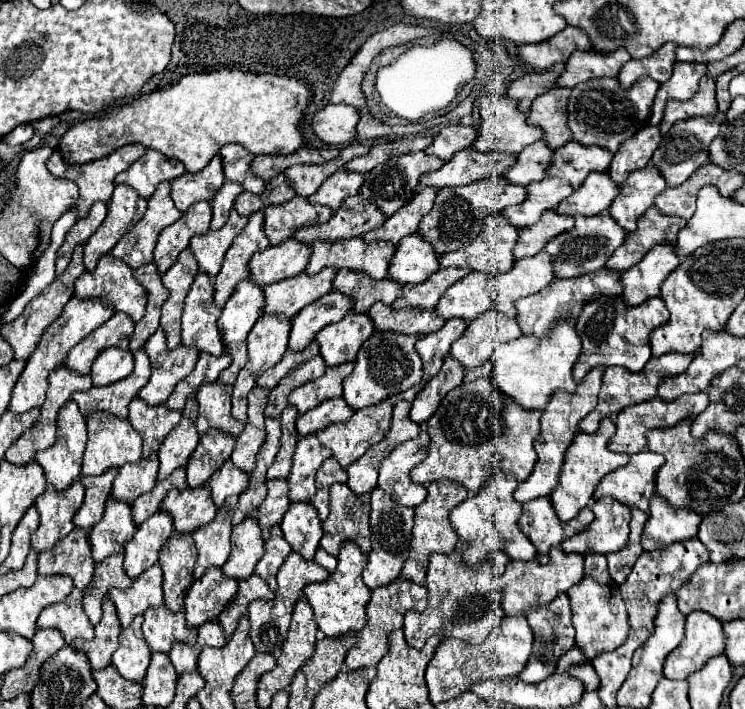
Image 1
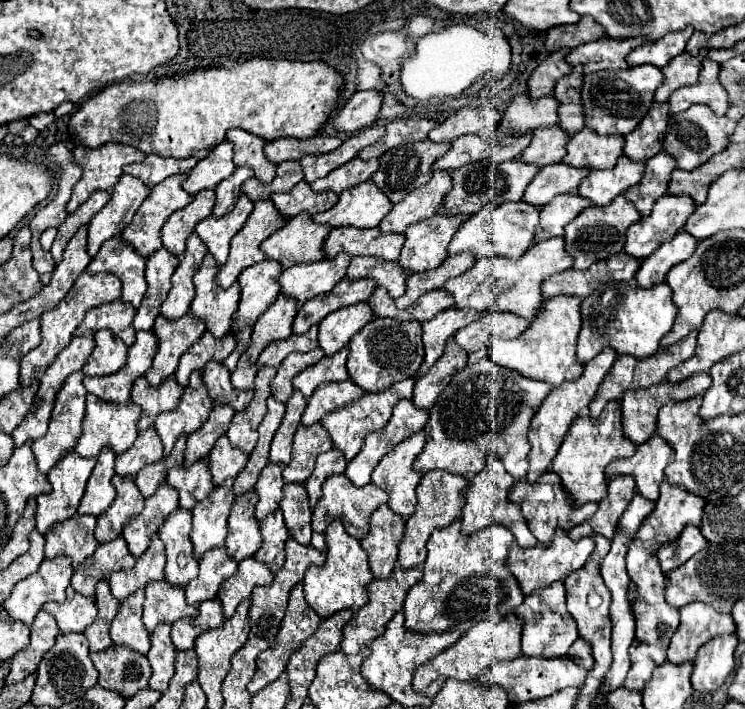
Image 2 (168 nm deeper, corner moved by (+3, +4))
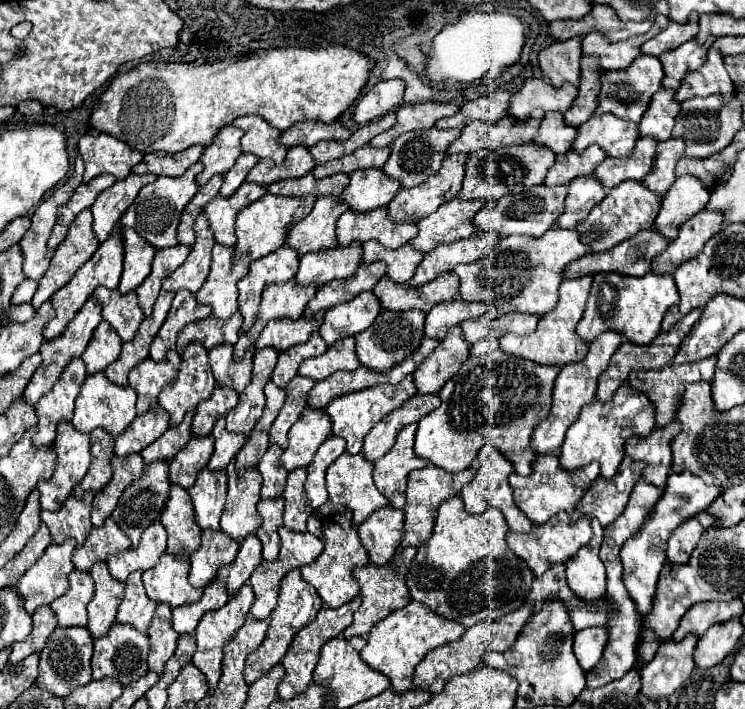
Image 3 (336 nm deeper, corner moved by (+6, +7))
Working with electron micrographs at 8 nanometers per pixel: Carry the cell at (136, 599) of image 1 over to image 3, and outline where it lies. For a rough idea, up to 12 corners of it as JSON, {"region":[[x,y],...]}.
{"region":[[154,522],[140,546],[110,554],[110,574],[130,572],[152,568],[166,550],[166,528]]}

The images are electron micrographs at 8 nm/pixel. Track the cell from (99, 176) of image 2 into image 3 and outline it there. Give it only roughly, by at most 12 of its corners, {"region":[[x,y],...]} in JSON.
{"region":[[108,134],[82,136],[86,184],[100,174],[124,180],[142,154]]}

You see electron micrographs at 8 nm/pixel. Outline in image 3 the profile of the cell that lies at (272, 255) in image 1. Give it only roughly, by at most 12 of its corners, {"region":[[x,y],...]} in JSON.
{"region":[[320,196],[290,230],[300,256],[336,246],[336,220],[348,206]]}

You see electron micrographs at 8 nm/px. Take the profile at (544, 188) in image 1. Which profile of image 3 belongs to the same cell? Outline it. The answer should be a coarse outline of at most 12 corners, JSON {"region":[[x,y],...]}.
{"region":[[600,146],[556,156],[546,184],[588,176],[606,160]]}

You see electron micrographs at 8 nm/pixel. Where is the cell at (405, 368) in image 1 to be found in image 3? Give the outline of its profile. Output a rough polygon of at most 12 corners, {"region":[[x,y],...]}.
{"region":[[382,310],[356,336],[362,366],[386,372],[424,336],[424,312]]}

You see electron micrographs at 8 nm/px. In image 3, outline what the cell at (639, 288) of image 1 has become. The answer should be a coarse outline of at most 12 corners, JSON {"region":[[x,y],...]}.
{"region":[[700,210],[658,258],[672,272],[696,258],[724,228],[722,214]]}

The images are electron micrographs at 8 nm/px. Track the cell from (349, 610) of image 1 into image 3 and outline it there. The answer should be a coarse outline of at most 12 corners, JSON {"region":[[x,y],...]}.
{"region":[[350,512],[324,522],[324,552],[302,578],[328,608],[360,594],[366,548]]}

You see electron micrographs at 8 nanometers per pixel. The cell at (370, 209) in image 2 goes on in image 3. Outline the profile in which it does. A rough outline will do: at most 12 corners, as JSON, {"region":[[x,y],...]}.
{"region":[[382,168],[350,174],[340,196],[356,212],[384,208],[400,182]]}

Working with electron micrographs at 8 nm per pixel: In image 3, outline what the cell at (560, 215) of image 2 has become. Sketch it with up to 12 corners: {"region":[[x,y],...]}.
{"region":[[594,174],[574,178],[556,224],[576,228],[604,196]]}

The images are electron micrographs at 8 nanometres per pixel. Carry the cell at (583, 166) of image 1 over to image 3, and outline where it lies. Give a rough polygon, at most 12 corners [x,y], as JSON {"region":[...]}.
{"region":[[612,114],[578,128],[572,150],[592,144],[620,158],[634,150],[636,122]]}

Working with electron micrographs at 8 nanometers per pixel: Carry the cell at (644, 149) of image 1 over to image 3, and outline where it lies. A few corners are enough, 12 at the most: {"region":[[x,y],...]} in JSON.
{"region":[[660,88],[640,120],[640,136],[672,136],[680,104]]}

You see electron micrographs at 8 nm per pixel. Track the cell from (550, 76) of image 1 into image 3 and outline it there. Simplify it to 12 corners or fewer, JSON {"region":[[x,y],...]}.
{"region":[[582,36],[540,52],[544,78],[580,82]]}

